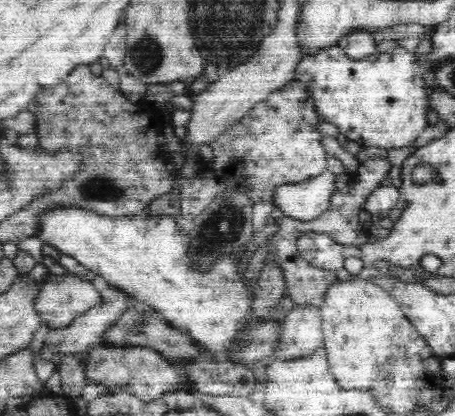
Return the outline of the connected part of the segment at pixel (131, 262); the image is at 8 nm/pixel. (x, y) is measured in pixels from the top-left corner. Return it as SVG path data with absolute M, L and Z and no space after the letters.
M55 208L54 211L47 213L47 215L43 215L41 224L38 225L38 230L34 235L39 237L45 245L55 247L60 254L73 257L73 259L76 259L79 264L85 266L88 270L96 275L101 275L101 277L107 281L108 285L112 285L117 289L122 289L129 297L132 297L136 305L139 305L144 309L154 309L155 314L165 320L171 327L184 331L191 339L194 339L194 343L196 343L202 351L208 353L208 359L211 359L212 361L215 359L221 361L219 355L222 355L222 357L226 357L227 360L230 360L233 363L242 363L243 365L250 367L254 374L255 368L253 367L255 367L257 361L261 361L261 359L265 359L265 357L268 357L271 360L275 359L275 347L277 346L282 331L281 324L279 324L279 321L277 320L277 306L273 306L269 310L269 313L266 315L266 320L254 323L254 326L250 331L250 342L246 346L235 344L235 339L241 335L241 331L243 331L245 325L247 325L247 315L249 315L249 311L251 311L251 301L253 301L253 293L255 293L255 287L257 287L257 282L254 283L254 286L251 286L251 284L245 282L247 281L245 274L243 274L243 272L239 273L239 259L241 259L244 248L240 250L237 255L229 253L229 255L225 255L225 257L219 257L219 259L215 259L215 263L213 263L209 269L200 270L194 263L192 263L192 257L187 253L187 251L189 251L189 245L191 245L191 236L189 236L189 233L187 233L183 227L179 226L179 223L175 222L174 218L169 216L147 216L144 214L141 216L123 216L114 218L95 212L88 212L83 208Z

